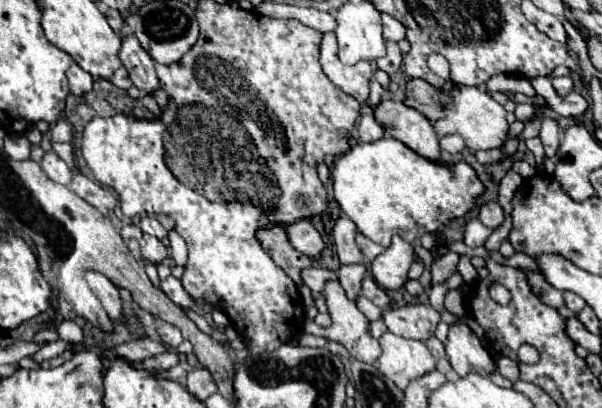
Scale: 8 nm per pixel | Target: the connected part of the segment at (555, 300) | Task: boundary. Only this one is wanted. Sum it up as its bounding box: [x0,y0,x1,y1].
[526,271,564,307]

